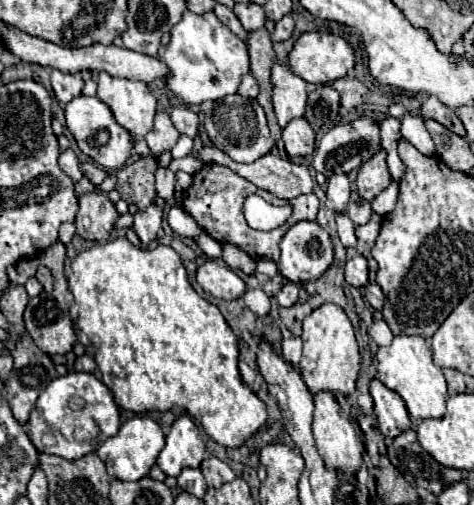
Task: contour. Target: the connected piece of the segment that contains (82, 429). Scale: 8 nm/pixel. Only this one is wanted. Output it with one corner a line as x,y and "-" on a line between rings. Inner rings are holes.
71,372
71,374
65,374
65,376
59,376
55,378
41,394
39,394
39,400
31,412
31,418
29,422
25,424
25,432
31,436
31,442
35,444
35,448
39,452
45,452
45,454
53,454
53,456
59,456
63,460
77,460
85,454
91,454
97,450
97,446
115,436
119,432
119,426
121,426
121,416
119,416
119,408
113,400
113,392
95,376
95,374
89,374
89,372
-
45,432
53,432
55,434
55,444
53,446
43,446
50,445
53,442
50,434
45,434

